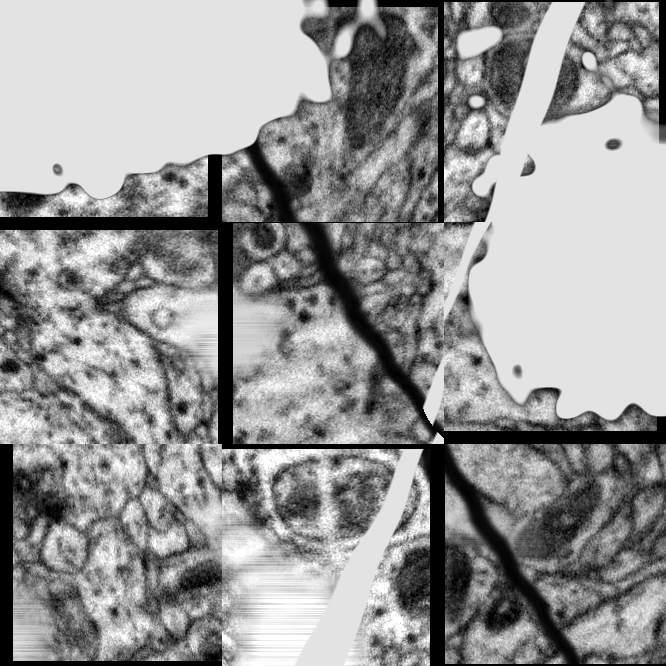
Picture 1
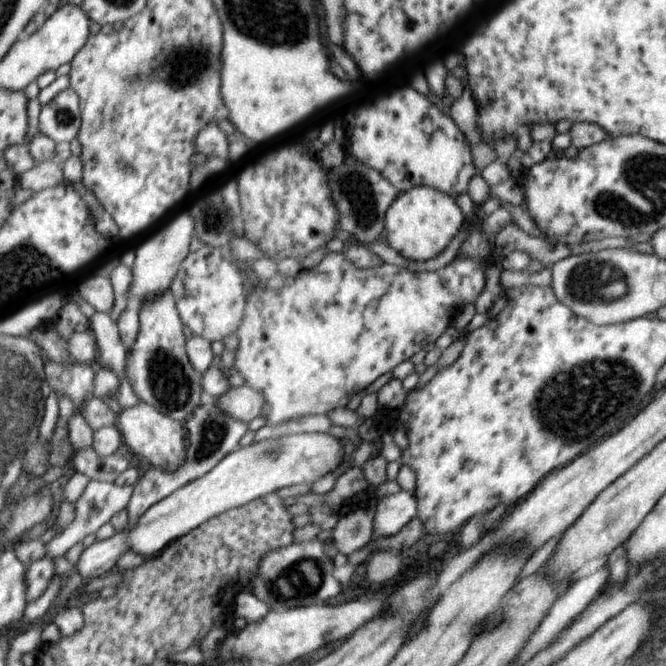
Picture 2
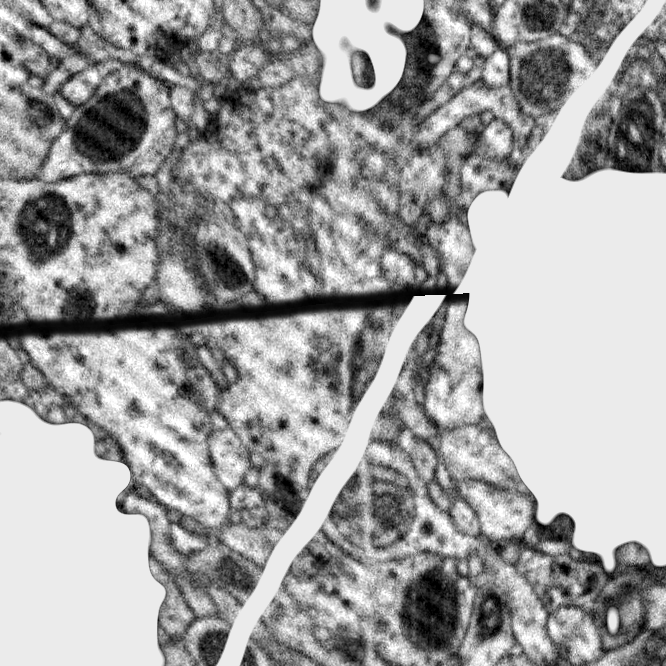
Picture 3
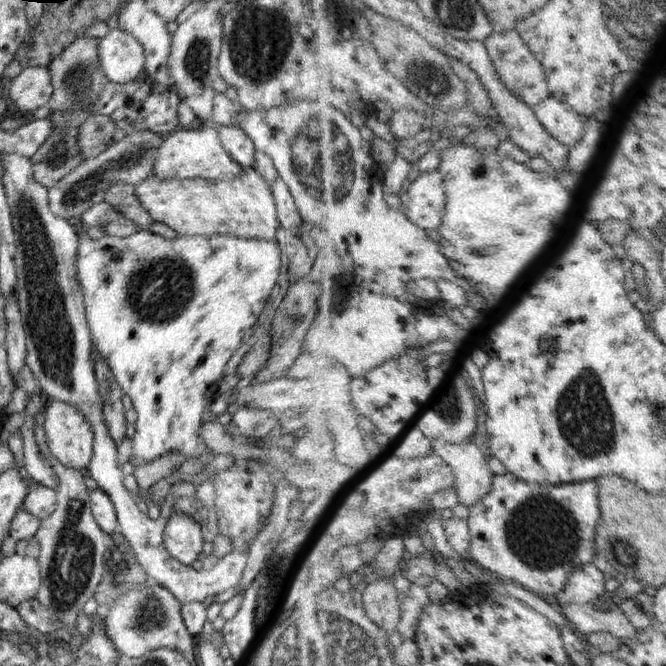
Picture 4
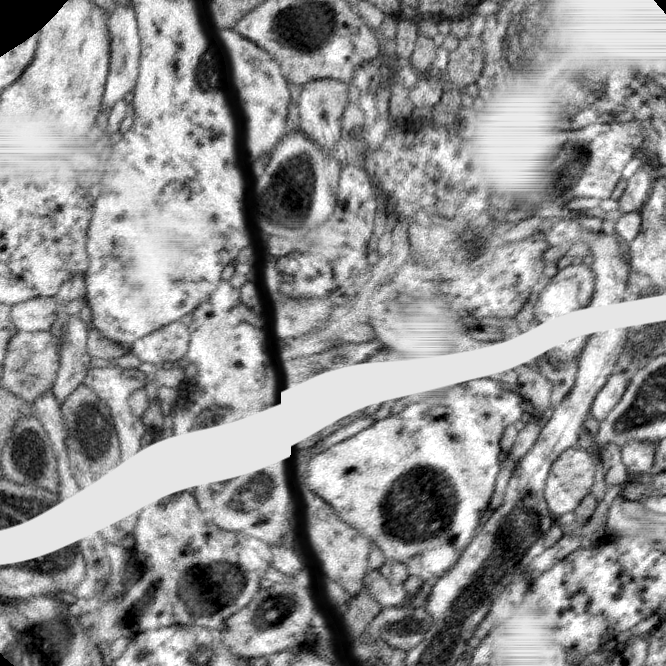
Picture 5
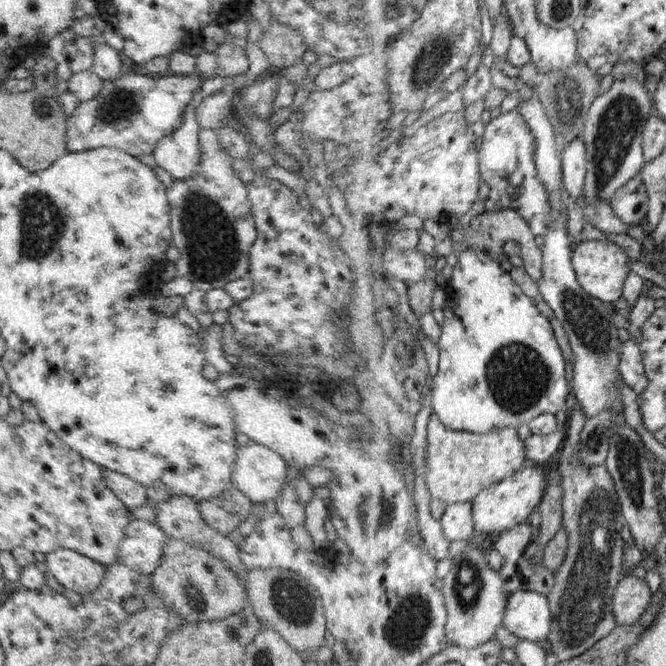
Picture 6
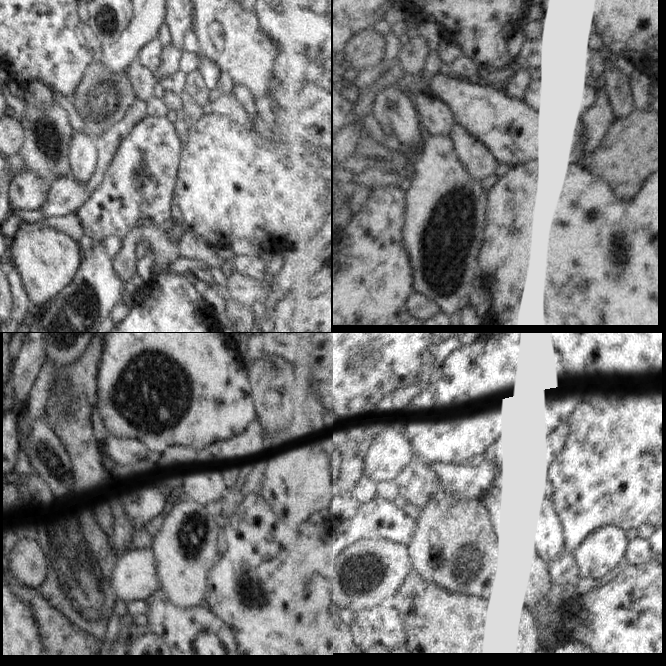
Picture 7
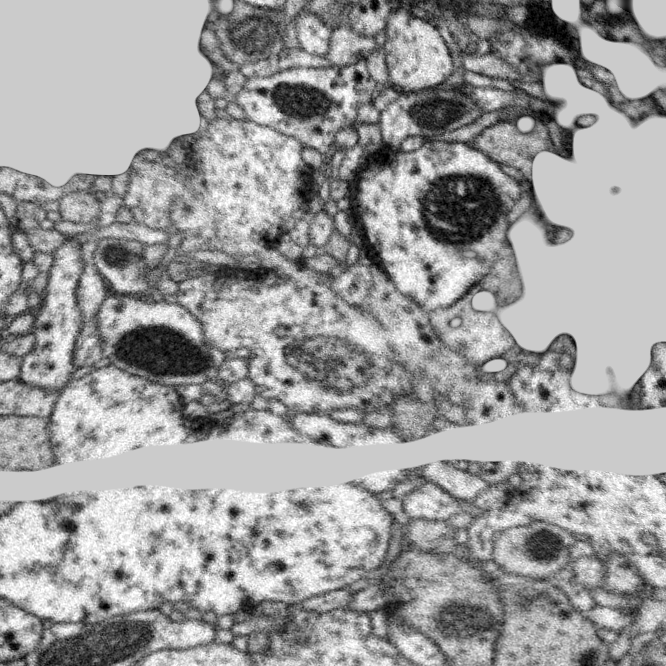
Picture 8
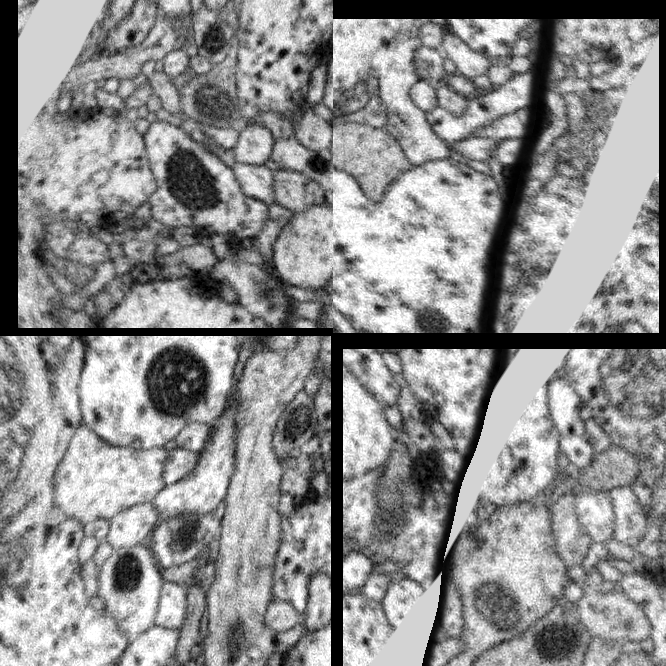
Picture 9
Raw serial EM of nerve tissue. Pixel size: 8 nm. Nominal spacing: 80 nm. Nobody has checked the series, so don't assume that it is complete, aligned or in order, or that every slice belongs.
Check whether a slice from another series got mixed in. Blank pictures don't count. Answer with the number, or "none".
2

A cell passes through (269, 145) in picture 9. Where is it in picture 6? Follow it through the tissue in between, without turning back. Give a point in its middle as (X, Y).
(576, 165)

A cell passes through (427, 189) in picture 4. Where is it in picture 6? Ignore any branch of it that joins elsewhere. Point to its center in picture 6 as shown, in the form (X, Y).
(262, 471)

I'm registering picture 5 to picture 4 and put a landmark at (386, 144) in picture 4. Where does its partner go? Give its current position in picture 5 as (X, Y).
(155, 399)

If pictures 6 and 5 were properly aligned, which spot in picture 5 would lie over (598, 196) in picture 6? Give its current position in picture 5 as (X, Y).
(614, 424)

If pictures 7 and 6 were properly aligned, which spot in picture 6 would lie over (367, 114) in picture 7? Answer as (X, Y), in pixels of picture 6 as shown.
(286, 114)

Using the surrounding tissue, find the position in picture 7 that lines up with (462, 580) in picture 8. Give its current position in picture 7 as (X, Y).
(434, 529)

